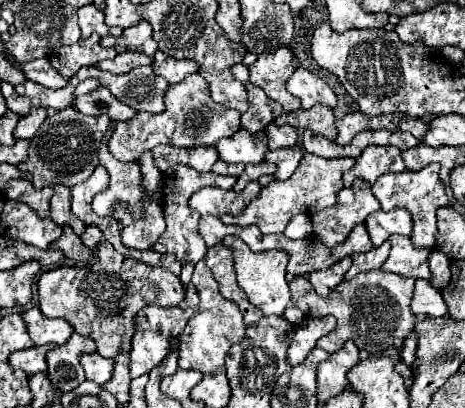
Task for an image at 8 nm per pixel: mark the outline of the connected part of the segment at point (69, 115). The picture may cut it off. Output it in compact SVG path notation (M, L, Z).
M76 109L56 111L56 115L48 117L42 123L38 135L34 135L34 139L30 141L28 161L20 163L18 167L32 175L32 183L38 189L56 183L66 187L78 185L86 181L92 175L92 171L98 167L98 151L108 129L110 129L110 119L106 119L106 115L86 117L86 115L78 115Z

